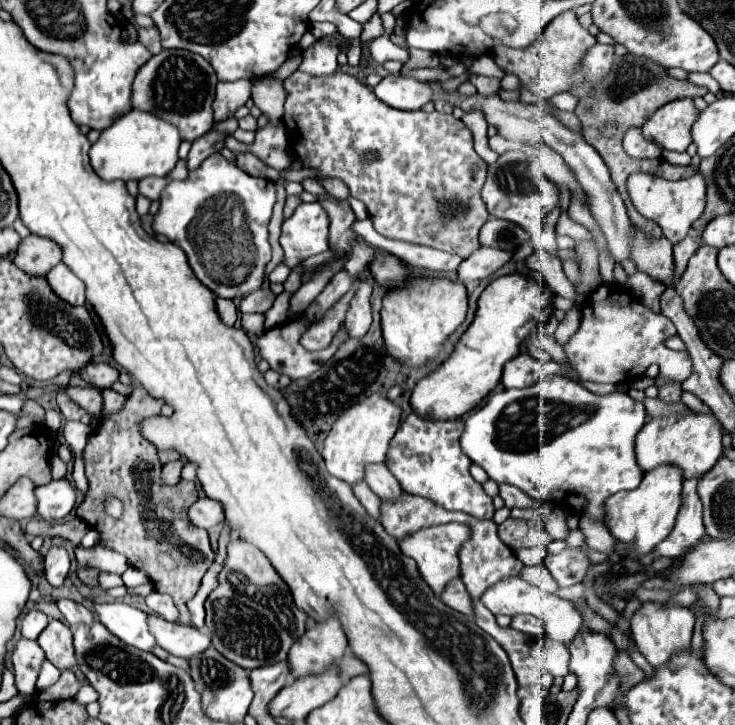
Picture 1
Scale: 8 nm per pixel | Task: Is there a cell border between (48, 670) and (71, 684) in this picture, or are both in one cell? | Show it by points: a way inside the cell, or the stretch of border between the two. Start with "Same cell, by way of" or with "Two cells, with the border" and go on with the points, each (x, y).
Two cells, with the border (37, 691), (42, 691), (46, 688), (49, 688), (50, 686), (53, 686), (59, 680), (61, 669)

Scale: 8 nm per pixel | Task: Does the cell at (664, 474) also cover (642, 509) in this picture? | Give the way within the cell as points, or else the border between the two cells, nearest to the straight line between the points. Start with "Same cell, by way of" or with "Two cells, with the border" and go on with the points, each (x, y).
Same cell, by way of (640, 506)

